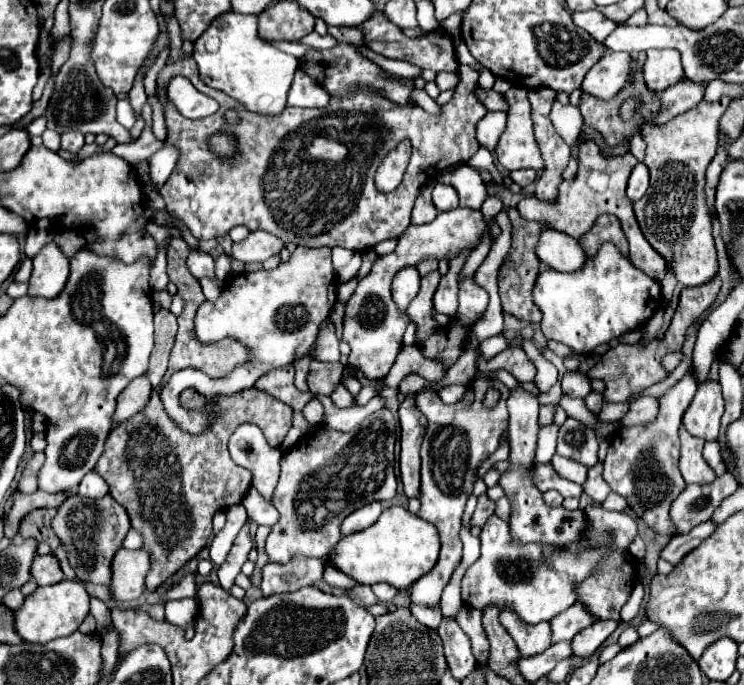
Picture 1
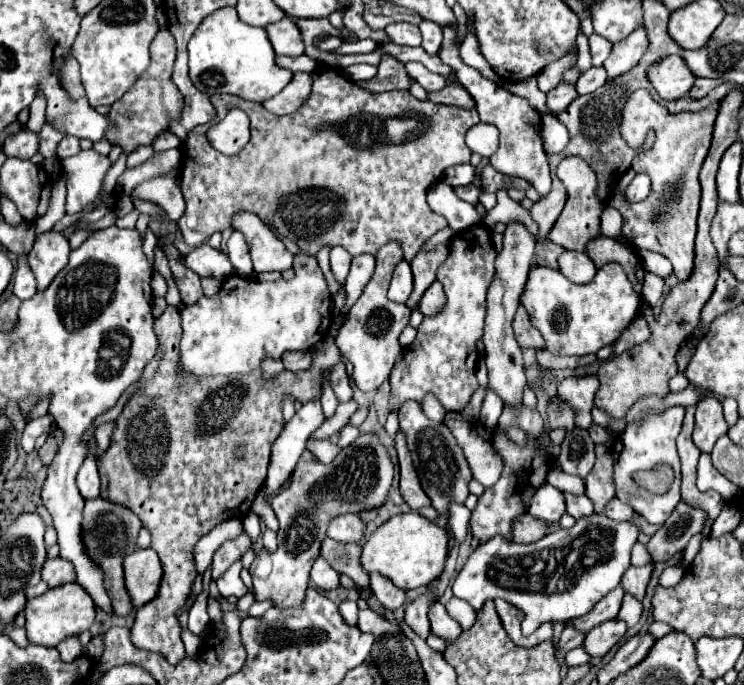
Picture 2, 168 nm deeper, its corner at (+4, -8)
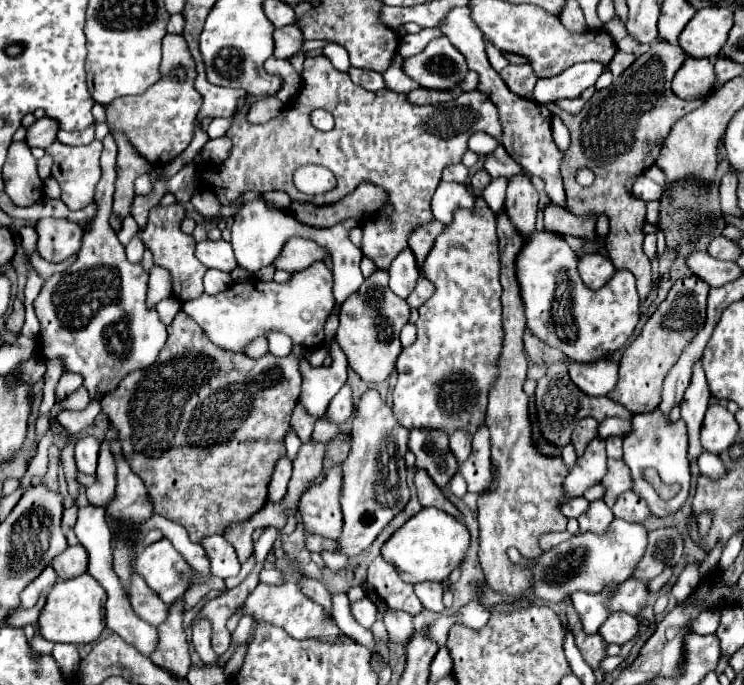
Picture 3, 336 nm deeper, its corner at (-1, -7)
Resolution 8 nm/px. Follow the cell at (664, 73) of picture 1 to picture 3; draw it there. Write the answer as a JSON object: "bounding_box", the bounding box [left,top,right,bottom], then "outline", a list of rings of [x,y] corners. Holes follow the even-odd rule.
{"bounding_box":[671,58,715,100],"outline":[[[687,58],[683,66],[677,70],[671,90],[675,96],[683,100],[695,100],[705,98],[711,94],[715,84],[713,64],[709,58]]]}

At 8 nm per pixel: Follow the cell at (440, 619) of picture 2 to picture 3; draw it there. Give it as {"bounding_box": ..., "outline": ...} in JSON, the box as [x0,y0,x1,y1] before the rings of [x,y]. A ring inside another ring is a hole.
{"bounding_box":[415,582,445,612],"outline":[[[421,582],[415,586],[417,598],[421,598],[421,604],[425,610],[431,612],[445,612],[443,606],[443,588],[437,582]]]}

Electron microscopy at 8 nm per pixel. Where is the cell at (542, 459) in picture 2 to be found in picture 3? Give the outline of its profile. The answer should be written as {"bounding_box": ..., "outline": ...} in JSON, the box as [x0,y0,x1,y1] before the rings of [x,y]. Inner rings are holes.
{"bounding_box":[479,212,569,598],"outline":[[[505,212],[497,216],[497,236],[499,236],[499,256],[501,256],[501,304],[503,304],[503,346],[501,354],[497,358],[497,378],[489,390],[489,408],[485,422],[491,432],[491,460],[499,468],[499,484],[493,492],[481,494],[479,496],[479,562],[483,568],[483,574],[489,582],[489,588],[495,594],[501,596],[513,596],[521,598],[525,590],[529,588],[529,572],[527,570],[517,570],[507,558],[505,550],[507,548],[517,548],[523,556],[537,556],[541,554],[541,548],[537,544],[539,536],[545,532],[561,532],[565,530],[567,518],[557,512],[557,502],[563,498],[563,480],[569,474],[569,468],[565,466],[561,456],[547,456],[543,454],[533,440],[533,430],[531,430],[531,420],[529,420],[529,396],[523,392],[523,380],[527,376],[527,360],[523,352],[523,328],[525,328],[525,304],[521,300],[521,288],[517,282],[517,254],[521,252],[523,244],[521,238],[517,238],[517,230],[513,230],[513,224],[509,218],[505,218]]]}

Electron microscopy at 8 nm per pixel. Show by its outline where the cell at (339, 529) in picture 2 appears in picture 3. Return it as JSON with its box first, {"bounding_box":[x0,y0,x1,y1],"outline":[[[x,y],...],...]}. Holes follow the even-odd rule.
{"bounding_box":[299,464,343,538],"outline":[[[341,464],[329,468],[325,480],[309,488],[299,500],[299,516],[305,524],[307,534],[321,534],[325,538],[339,538],[343,530],[343,514],[341,514]]]}

